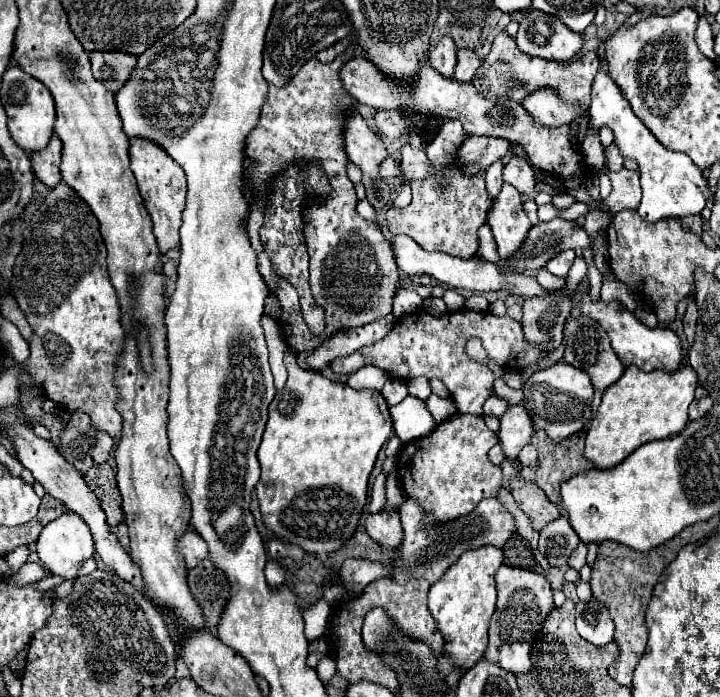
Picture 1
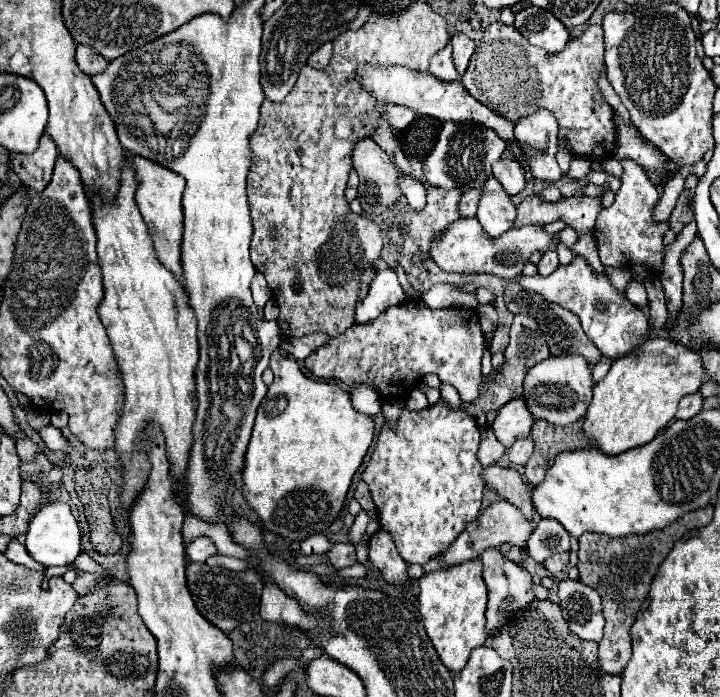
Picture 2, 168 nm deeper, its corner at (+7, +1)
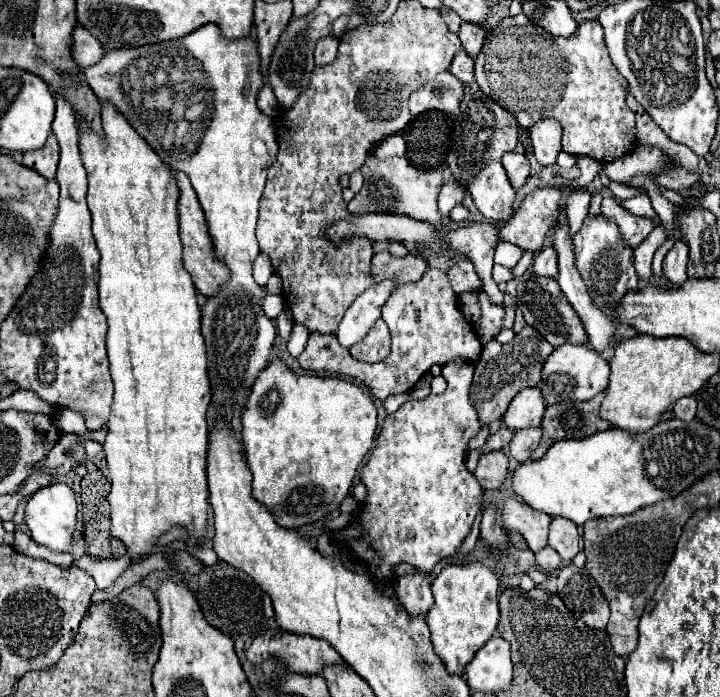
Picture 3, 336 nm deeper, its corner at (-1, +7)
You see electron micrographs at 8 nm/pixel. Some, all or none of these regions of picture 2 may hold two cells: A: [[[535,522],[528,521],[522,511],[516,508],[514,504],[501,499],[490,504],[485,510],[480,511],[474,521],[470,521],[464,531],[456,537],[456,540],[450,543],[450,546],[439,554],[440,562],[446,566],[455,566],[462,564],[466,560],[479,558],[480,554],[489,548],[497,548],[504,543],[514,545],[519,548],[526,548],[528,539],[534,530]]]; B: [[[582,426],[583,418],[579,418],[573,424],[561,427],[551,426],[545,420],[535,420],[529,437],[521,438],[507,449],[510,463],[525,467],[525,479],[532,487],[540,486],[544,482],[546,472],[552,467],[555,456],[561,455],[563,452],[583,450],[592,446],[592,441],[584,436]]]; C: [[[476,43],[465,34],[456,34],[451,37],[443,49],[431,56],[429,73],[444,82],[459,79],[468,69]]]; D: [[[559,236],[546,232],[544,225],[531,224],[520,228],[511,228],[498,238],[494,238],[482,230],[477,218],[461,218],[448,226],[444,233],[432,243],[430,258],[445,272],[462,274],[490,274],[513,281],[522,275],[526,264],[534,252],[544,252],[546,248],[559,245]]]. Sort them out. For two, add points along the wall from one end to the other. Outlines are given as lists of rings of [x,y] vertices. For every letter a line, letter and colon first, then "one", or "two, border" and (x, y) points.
A: one
B: two, border (529, 436), (534, 444), (525, 466)
C: two, border (450, 43), (453, 64), (459, 77)
D: one

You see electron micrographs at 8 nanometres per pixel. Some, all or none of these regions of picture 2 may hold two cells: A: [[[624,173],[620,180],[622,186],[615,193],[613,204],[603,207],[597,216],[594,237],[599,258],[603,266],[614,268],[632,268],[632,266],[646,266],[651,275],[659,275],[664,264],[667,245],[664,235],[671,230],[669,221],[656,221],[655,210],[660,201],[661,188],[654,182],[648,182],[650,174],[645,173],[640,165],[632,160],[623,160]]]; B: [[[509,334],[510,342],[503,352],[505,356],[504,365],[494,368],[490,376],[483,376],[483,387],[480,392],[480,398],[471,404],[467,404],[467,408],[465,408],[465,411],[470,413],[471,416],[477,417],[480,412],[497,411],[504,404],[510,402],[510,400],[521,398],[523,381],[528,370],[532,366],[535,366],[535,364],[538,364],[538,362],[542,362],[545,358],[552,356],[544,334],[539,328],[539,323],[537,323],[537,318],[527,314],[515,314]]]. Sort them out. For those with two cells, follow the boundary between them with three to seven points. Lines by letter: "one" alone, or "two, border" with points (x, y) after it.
A: one
B: one

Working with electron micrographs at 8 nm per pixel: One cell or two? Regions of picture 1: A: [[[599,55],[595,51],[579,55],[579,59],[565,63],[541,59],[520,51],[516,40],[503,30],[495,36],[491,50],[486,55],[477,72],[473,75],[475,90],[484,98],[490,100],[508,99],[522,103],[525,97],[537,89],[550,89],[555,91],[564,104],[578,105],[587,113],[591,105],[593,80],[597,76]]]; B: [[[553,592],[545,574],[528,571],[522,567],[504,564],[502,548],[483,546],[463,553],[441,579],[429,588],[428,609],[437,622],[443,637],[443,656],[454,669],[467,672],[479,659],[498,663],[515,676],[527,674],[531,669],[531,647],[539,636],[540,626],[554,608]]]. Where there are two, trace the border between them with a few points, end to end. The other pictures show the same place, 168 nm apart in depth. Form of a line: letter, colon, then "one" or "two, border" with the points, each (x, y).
A: one
B: two, border (503, 564), (494, 572), (495, 607), (489, 619), (484, 657)

